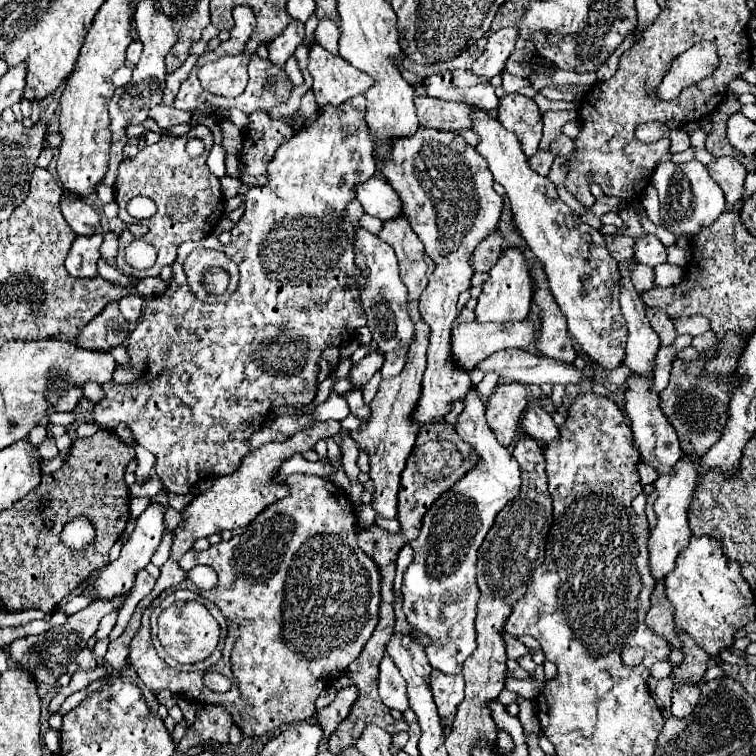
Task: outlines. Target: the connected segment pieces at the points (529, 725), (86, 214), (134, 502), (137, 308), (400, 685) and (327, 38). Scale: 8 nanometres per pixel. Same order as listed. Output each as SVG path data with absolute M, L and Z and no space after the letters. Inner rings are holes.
M518 697L518 705L520 705L520 723L524 727L524 733L526 737L530 735L538 735L540 733L540 725L538 725L538 715L536 715L536 707L532 701L524 699L524 697Z
M62 193L60 197L60 211L76 235L94 235L94 227L100 223L100 217L90 205L80 197L70 197L68 193Z
M132 497L132 499L130 499L130 505L128 505L128 509L130 509L130 517L136 519L136 517L148 507L148 503L150 503L148 497Z
M126 295L120 301L120 313L128 319L128 321L138 321L138 317L142 315L142 303L144 299L140 295Z
M386 655L380 663L380 675L378 675L378 691L382 701L390 709L406 711L408 709L408 695L406 695L406 681L392 663L392 659Z
M324 17L316 27L316 39L320 41L320 45L330 53L338 53L338 37L338 21L332 17Z

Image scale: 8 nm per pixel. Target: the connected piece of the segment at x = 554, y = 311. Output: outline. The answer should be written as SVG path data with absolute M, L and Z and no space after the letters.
M540 265L534 271L534 281L536 281L534 301L542 309L542 329L540 329L540 337L538 337L538 343L536 343L538 351L546 357L572 363L574 357L576 357L576 351L574 351L572 341L568 337L566 319L560 313L558 305L554 303L554 297L550 293L548 285L546 285L546 277L544 277Z

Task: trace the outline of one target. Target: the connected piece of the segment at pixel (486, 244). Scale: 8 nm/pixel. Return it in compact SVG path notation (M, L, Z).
M496 229L488 237L484 237L482 243L478 243L478 247L470 257L470 265L474 267L476 273L484 273L496 263L500 253L502 253L502 233L500 229Z

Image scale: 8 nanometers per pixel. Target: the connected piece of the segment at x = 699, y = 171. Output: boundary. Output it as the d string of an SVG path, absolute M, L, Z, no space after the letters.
M662 161L656 165L650 183L656 187L660 197L660 217L686 239L692 239L700 227L708 227L710 223L714 223L726 207L726 199L720 185L710 177L706 165L702 165L700 161L680 165L672 161Z

